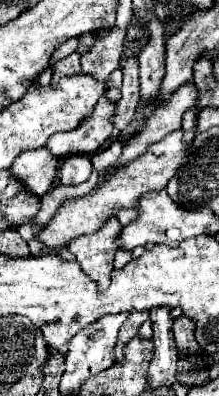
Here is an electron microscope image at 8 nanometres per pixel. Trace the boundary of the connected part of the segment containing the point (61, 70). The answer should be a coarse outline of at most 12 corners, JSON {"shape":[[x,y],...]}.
{"shape":[[72,52],[52,66],[52,86],[64,76],[80,74],[80,54]]}

